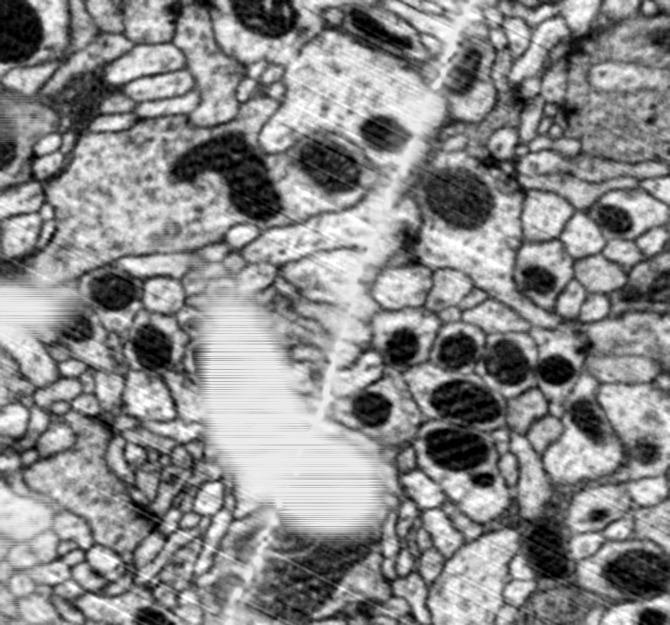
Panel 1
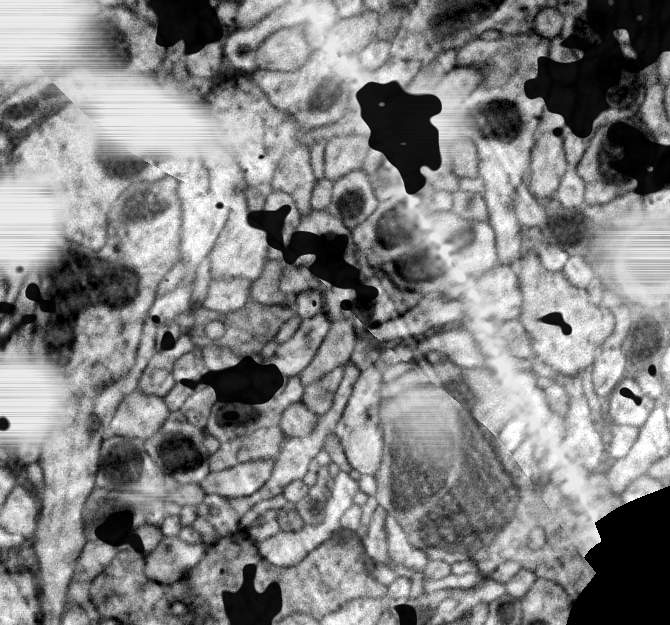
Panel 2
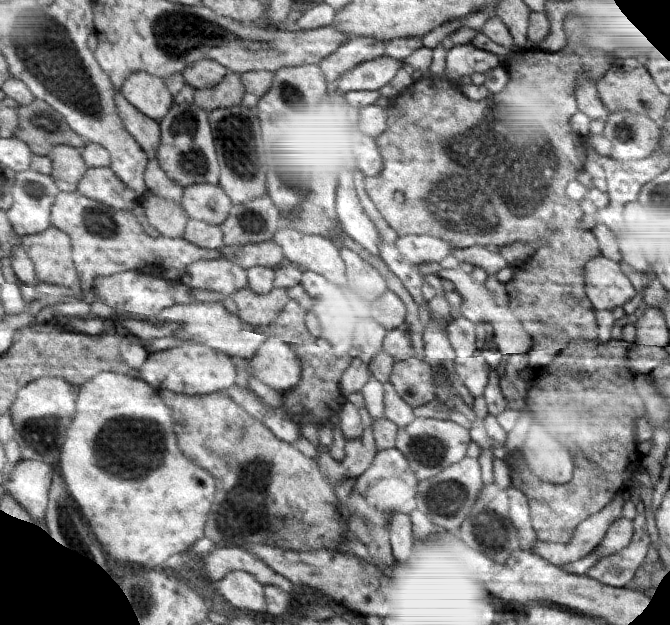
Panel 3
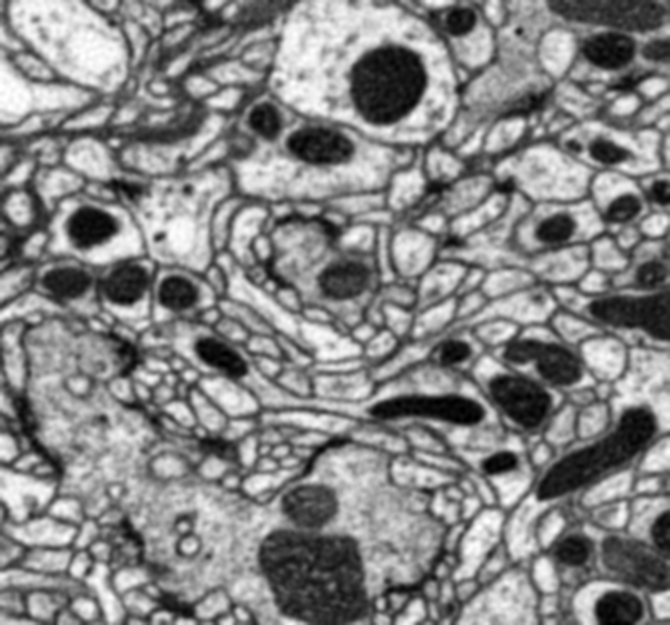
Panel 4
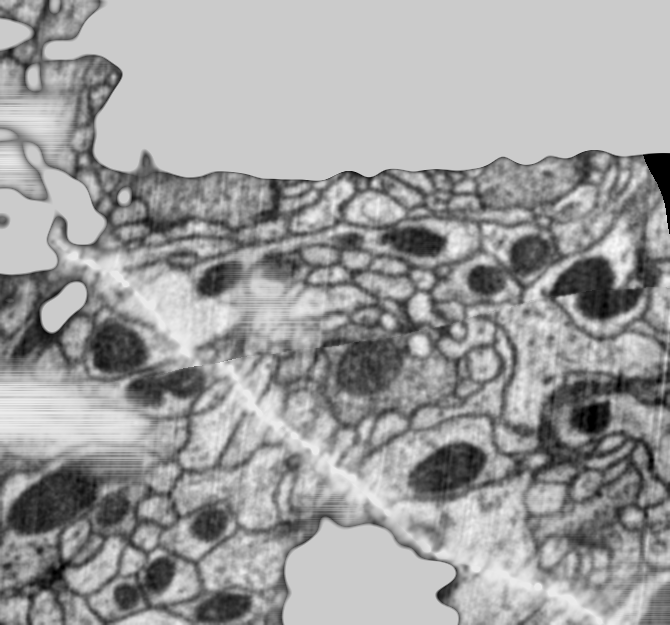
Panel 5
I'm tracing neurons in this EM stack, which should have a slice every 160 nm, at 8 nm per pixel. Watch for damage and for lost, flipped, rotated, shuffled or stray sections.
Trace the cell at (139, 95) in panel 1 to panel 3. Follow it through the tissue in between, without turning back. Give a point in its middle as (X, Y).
(239, 587)

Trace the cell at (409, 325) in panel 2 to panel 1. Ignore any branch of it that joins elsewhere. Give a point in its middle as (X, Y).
(428, 496)

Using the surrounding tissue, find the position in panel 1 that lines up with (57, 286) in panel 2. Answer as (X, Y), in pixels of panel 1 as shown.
(223, 141)

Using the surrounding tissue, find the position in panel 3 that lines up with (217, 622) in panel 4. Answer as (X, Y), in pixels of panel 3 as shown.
(610, 200)

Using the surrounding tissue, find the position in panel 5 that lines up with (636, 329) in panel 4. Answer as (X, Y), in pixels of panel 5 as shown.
(93, 466)

